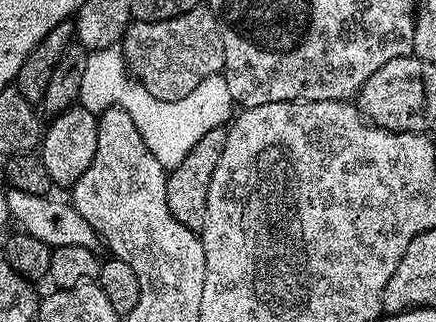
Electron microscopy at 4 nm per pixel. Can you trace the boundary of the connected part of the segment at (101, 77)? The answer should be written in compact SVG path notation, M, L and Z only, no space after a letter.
M118 47L96 49L89 54L77 104L96 115L113 107L128 111L128 115L132 115L132 123L136 123L136 131L140 131L144 143L148 143L148 151L156 155L167 171L176 168L180 159L184 159L184 155L188 155L188 151L192 151L192 147L196 147L196 143L200 143L201 137L208 135L208 131L226 125L236 113L232 91L228 91L225 76L215 75L204 79L200 87L175 101L161 101L131 74L126 56Z

